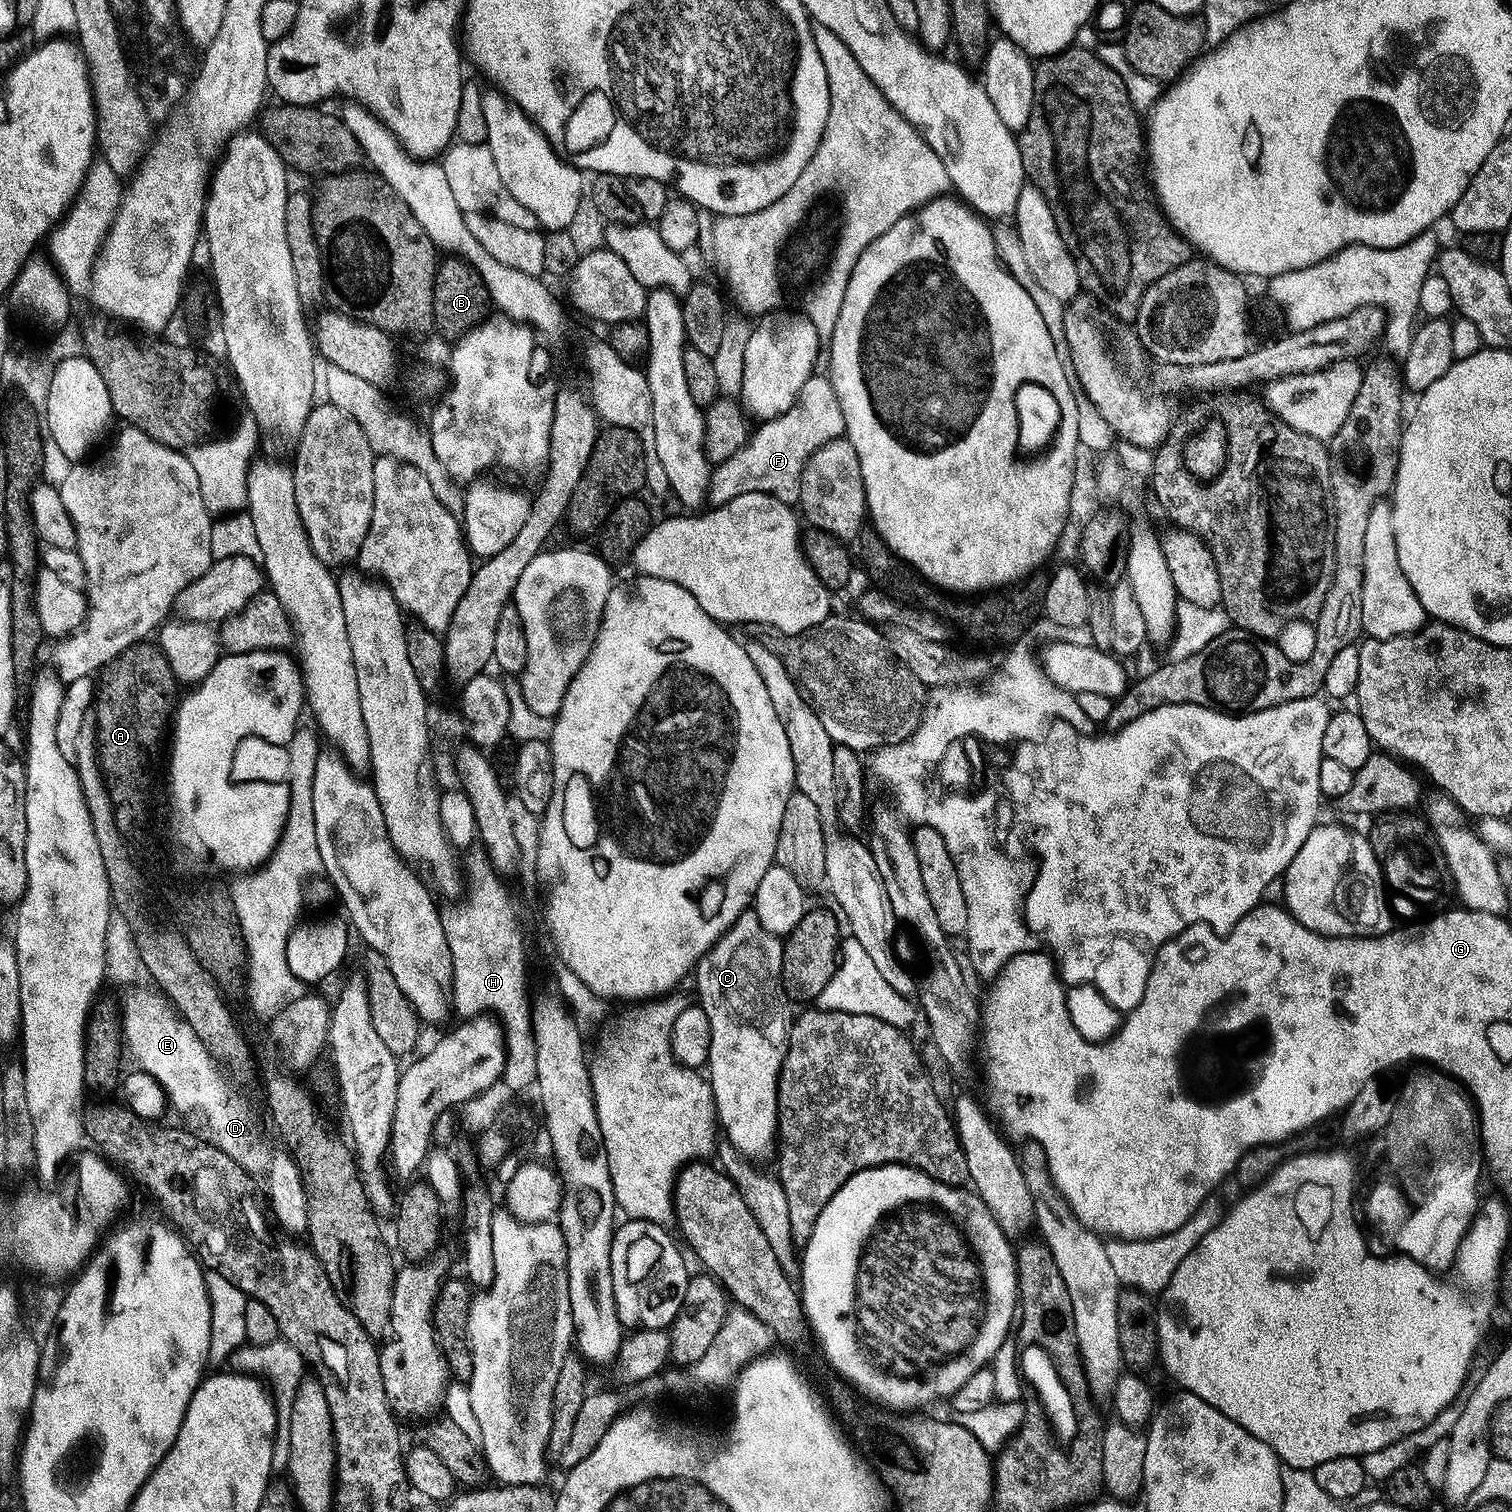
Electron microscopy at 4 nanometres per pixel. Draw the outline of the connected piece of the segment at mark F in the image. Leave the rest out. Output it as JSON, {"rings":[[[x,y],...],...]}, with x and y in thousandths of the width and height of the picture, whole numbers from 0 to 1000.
{"rings":[[[538,247],[530,255],[526,265],[517,274],[505,278],[495,292],[483,303],[473,308],[467,323],[469,334],[474,335],[494,325],[510,325],[517,331],[524,332],[529,325],[530,311],[536,303],[546,292],[559,288],[557,269],[547,248]]]}

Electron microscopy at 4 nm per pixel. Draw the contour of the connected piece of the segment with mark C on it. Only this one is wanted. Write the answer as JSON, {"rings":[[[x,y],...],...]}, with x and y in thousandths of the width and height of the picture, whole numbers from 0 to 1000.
{"rings":[[[499,602],[492,603],[485,609],[479,616],[476,618],[476,622],[464,633],[463,637],[459,641],[460,646],[460,656],[463,658],[462,665],[468,671],[470,676],[470,692],[468,692],[468,703],[467,704],[467,714],[471,718],[471,726],[474,728],[474,740],[476,745],[481,751],[481,754],[487,759],[487,763],[495,766],[500,766],[502,762],[507,761],[515,751],[515,739],[513,737],[513,719],[516,715],[516,706],[519,702],[519,698],[521,696],[521,683],[522,678],[524,677],[524,670],[521,670],[522,662],[519,654],[519,647],[517,647],[517,634],[519,633],[519,622],[517,620],[509,618],[504,610],[501,610],[501,604]]]}

